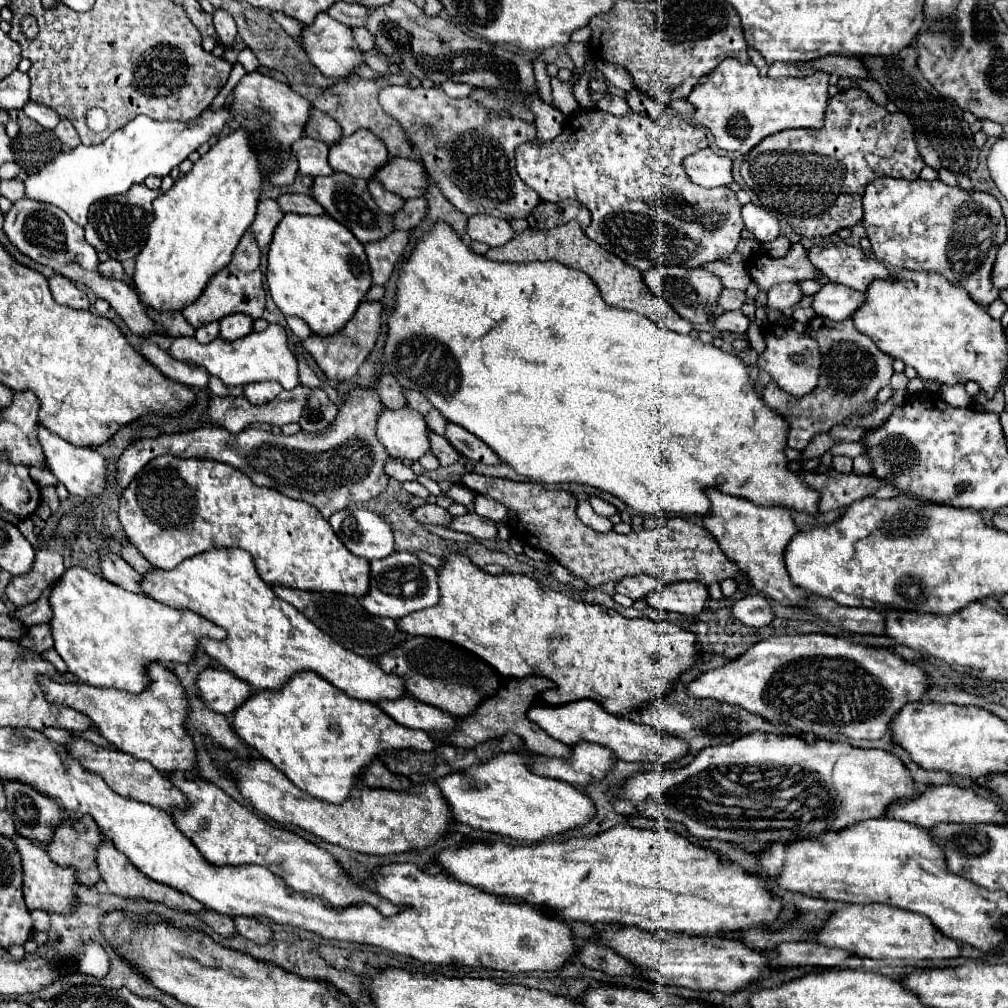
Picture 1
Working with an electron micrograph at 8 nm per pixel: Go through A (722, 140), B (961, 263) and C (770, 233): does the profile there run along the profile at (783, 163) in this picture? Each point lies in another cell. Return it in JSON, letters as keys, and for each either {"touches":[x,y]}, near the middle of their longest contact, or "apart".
{"A":{"touches":[793,128]},"B":{"touches":[873,181]},"C":{"touches":[769,210]}}

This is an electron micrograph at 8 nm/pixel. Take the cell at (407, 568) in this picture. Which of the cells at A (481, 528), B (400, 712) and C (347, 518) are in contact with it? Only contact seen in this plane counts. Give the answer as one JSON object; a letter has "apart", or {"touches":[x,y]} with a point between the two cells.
{"A":"apart","B":"apart","C":{"touches":[382,558]}}

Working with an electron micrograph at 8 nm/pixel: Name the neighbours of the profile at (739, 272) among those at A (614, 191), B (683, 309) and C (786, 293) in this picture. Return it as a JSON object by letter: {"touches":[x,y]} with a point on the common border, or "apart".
{"A":{"touches":[717,260]},"B":{"touches":[714,274]},"C":"apart"}

